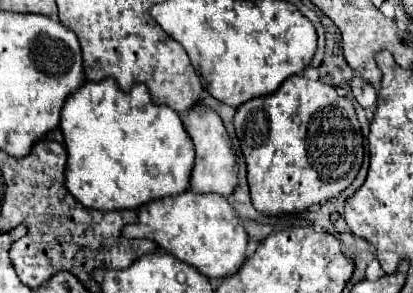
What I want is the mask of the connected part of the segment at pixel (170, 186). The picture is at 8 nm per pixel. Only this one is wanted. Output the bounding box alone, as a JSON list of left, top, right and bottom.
[60,80,194,212]

